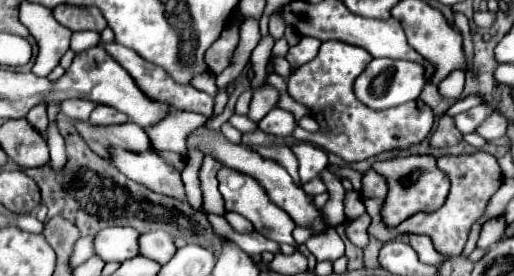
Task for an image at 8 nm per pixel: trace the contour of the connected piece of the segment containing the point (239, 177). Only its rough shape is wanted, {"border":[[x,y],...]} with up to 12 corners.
{"border":[[218,172],[226,210],[264,238],[294,244],[294,220],[244,172]]}

